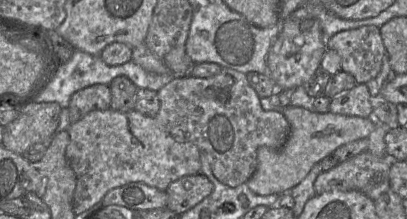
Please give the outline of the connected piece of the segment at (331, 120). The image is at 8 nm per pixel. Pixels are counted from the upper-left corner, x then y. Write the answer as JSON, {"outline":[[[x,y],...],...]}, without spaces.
{"outline":[[[291,105],[283,109],[283,114],[290,125],[290,133],[285,144],[281,149],[259,148],[257,168],[246,182],[249,189],[257,195],[291,194],[290,190],[308,175],[314,165],[332,156],[341,146],[368,138],[377,124],[373,117],[347,116],[330,111],[318,113]]]}

